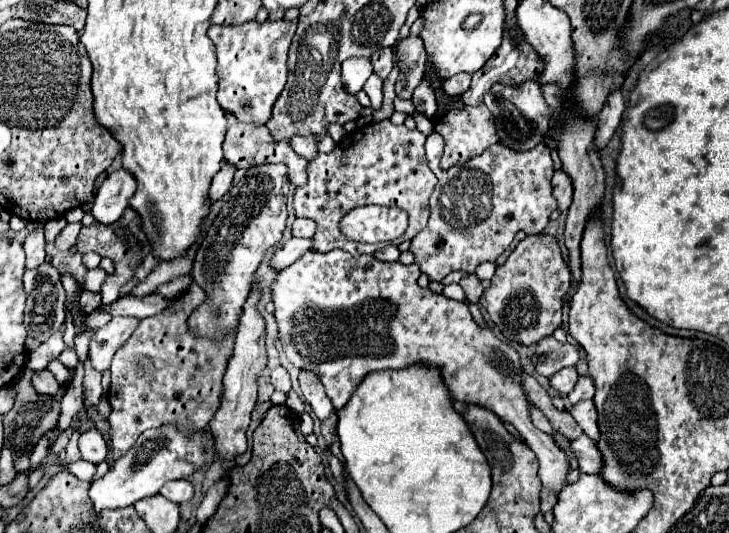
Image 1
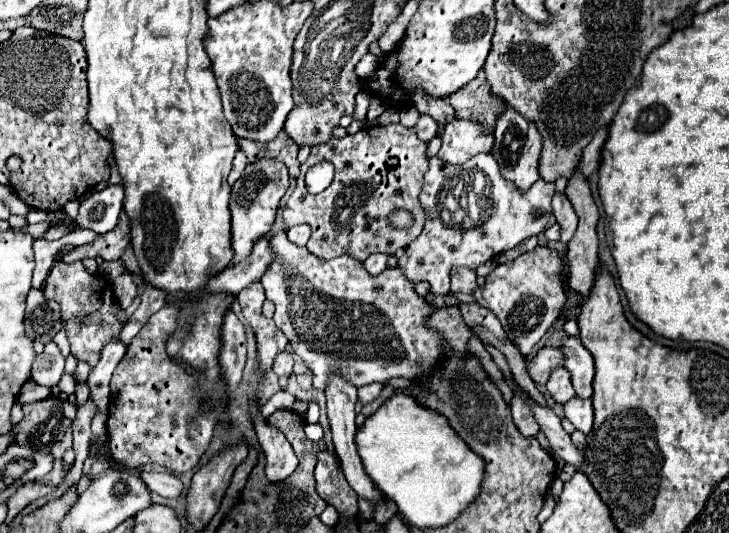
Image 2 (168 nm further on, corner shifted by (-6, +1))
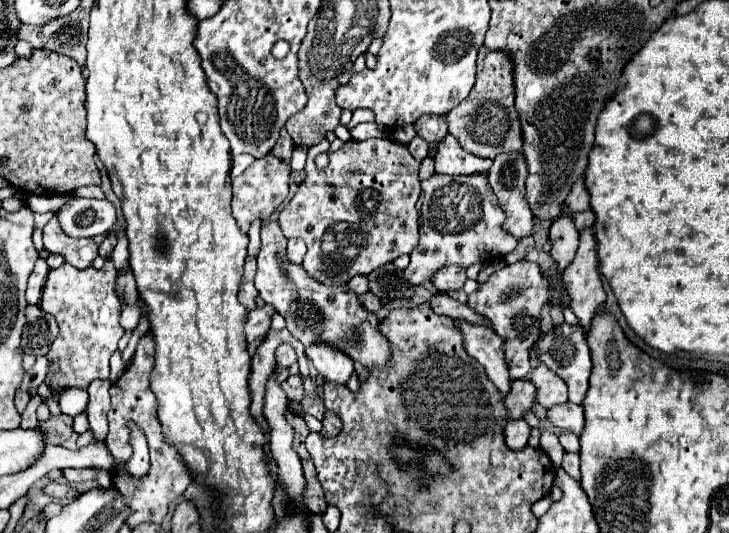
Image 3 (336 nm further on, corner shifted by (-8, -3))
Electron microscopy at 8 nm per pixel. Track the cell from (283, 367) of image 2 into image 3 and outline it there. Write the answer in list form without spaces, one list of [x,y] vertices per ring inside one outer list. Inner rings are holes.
[[[280,344],[276,348],[278,366],[292,366],[296,360],[298,360],[298,356],[296,356],[296,352],[294,352],[294,348],[290,344]]]

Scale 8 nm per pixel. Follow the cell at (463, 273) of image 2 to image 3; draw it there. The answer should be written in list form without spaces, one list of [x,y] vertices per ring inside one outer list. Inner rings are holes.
[[[448,264],[446,268],[440,268],[438,272],[432,274],[432,284],[438,292],[450,292],[450,290],[460,290],[466,282],[466,268]]]

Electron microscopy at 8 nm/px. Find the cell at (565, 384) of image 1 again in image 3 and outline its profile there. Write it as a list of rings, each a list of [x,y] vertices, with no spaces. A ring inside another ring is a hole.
[[[540,364],[532,376],[532,384],[536,386],[536,402],[544,408],[552,408],[568,400],[568,388],[564,380],[560,380],[546,364]]]

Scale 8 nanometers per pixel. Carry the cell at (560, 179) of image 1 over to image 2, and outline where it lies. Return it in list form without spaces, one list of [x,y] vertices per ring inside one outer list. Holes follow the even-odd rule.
[[[556,192],[552,198],[552,210],[556,216],[556,222],[562,226],[562,234],[560,240],[568,242],[578,226],[578,216],[574,212],[574,206],[570,204],[570,198],[564,192]]]

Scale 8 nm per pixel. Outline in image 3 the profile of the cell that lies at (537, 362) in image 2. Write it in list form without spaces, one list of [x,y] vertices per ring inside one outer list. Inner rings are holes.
[[[514,380],[510,394],[504,396],[508,420],[524,418],[526,410],[532,406],[532,402],[534,402],[534,384],[530,380]]]

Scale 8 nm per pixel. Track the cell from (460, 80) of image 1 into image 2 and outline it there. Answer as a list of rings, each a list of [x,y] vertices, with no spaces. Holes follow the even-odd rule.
[[[482,72],[464,88],[450,96],[450,104],[454,106],[456,114],[466,120],[478,120],[486,126],[494,128],[496,114],[506,108],[500,96],[490,96],[490,86],[486,84],[486,76]]]

